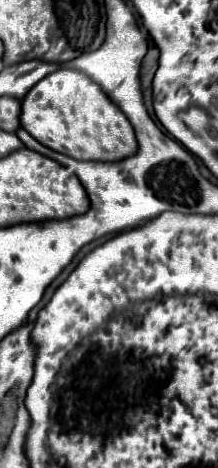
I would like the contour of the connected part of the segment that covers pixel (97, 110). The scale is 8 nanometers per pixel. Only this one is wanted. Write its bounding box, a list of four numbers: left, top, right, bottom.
[20,69,136,161]

